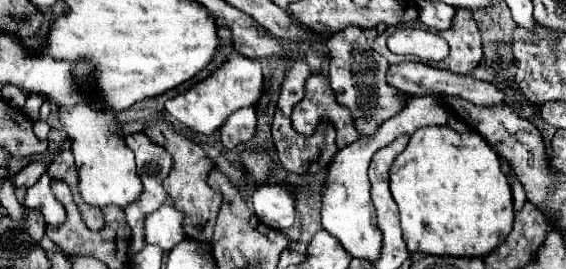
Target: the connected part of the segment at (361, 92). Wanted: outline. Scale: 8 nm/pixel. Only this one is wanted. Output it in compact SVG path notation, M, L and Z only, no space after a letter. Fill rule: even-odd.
M348 26L342 32L334 34L328 42L328 56L330 56L330 88L336 94L336 102L350 110L354 126L364 136L374 136L378 126L398 114L406 106L404 92L396 90L386 82L386 72L390 68L388 60L378 52L370 52L364 32L358 26Z

